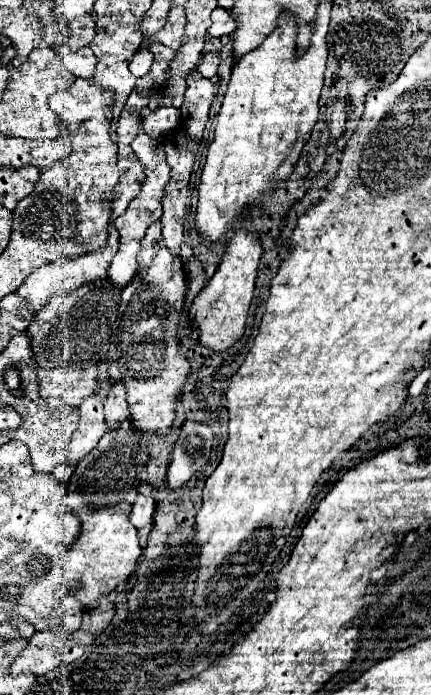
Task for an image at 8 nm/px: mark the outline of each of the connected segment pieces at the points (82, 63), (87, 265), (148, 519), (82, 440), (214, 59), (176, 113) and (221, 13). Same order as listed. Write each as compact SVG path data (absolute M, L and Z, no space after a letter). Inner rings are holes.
M80 47L78 51L70 51L64 55L64 65L78 77L90 79L96 69L96 57L90 47Z
M110 225L110 229L108 229L108 239L106 240L106 245L104 245L104 247L102 247L100 251L92 251L92 253L88 253L88 255L82 255L82 257L78 257L78 259L74 259L74 261L68 261L68 263L64 263L64 265L60 265L60 263L50 263L50 265L46 265L46 267L40 267L40 269L36 269L36 271L34 271L32 275L28 275L28 277L26 277L26 281L24 281L24 283L22 283L20 287L18 287L18 291L16 291L16 293L20 293L20 295L24 295L24 297L26 297L28 301L30 301L30 307L32 307L34 311L38 311L40 307L44 307L44 303L48 303L48 299L52 299L52 295L62 295L62 293L64 293L64 291L68 291L68 289L72 291L72 289L76 289L76 287L80 287L80 285L84 285L84 283L92 283L92 281L96 281L96 279L102 279L102 277L106 277L106 271L108 271L108 265L110 265L110 261L112 261L112 257L114 257L114 253L118 251L118 247L119 247L118 234L116 235L111 234L109 230L112 230L112 229L113 229L112 225Z
M138 494L130 515L131 523L136 523L136 528L141 529L146 523L153 524L153 517L156 509L156 501L151 495Z
M94 395L88 397L80 405L80 425L68 443L68 463L76 467L100 441L100 437L108 431L102 415L104 397Z
M206 53L198 71L208 77L208 79L214 79L218 75L218 65L220 65L220 55L218 53Z
M160 107L160 111L148 111L144 115L144 129L148 135L164 135L180 125L180 109L176 107Z
M216 7L212 11L212 27L208 29L208 33L212 37L222 37L222 35L232 35L236 29L236 19L232 15L232 11Z

